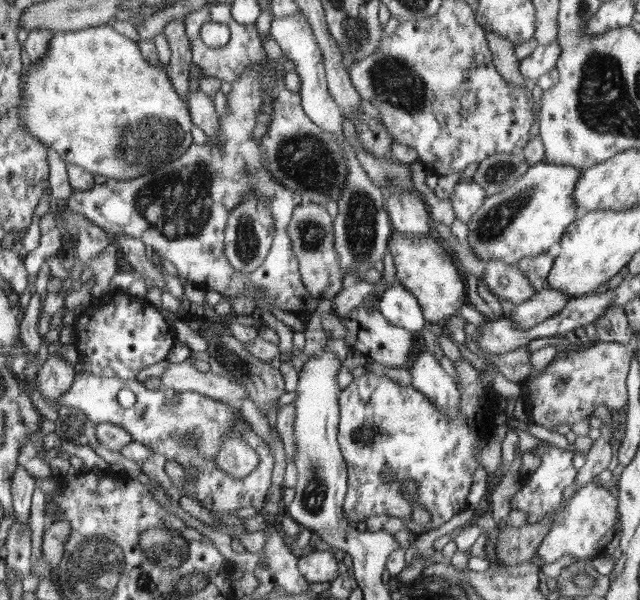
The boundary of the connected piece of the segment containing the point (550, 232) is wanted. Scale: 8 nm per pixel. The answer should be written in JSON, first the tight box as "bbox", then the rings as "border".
{"bbox":[468,160,580,267],"border":[[[542,160],[528,170],[516,181],[511,188],[503,190],[499,194],[486,197],[480,209],[473,215],[468,225],[468,244],[479,260],[501,261],[503,264],[518,267],[524,259],[538,257],[550,250],[551,246],[561,241],[568,226],[575,222],[580,213],[577,205],[573,204],[572,192],[576,181],[579,181],[580,170],[572,166],[560,166],[550,164]]]}

